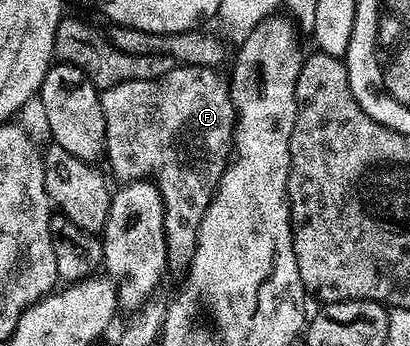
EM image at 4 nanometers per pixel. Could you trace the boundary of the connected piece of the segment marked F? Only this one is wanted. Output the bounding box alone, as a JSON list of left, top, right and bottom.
[100,64,236,269]

